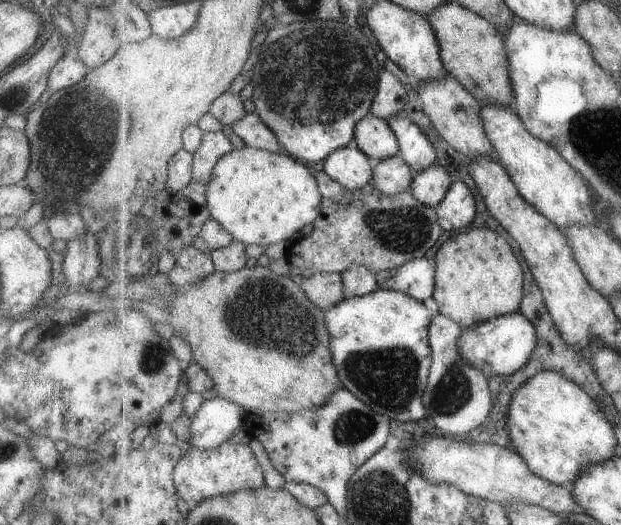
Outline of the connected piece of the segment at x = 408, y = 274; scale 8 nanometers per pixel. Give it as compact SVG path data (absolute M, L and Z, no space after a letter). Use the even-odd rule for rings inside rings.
M419 258L375 275L382 289L397 290L424 302L435 293L436 269L434 259Z

